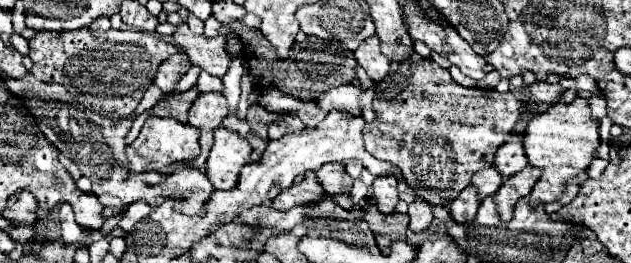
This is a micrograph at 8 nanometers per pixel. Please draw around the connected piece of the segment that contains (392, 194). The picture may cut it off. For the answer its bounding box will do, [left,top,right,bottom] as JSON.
[371,175,399,213]

